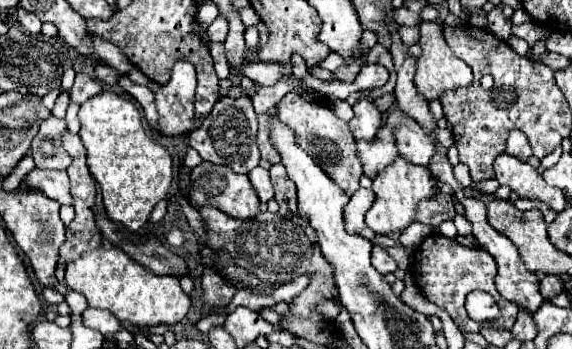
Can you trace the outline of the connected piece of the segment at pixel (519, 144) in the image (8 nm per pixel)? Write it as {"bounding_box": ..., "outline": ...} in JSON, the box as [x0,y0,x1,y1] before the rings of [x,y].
{"bounding_box":[506,130,532,162],"outline":[[[512,130],[512,132],[510,132],[510,136],[508,136],[508,140],[506,140],[506,152],[512,154],[512,156],[516,156],[516,158],[522,160],[522,162],[526,162],[528,156],[532,154],[530,144],[528,144],[526,136],[524,136],[520,130]]]}

